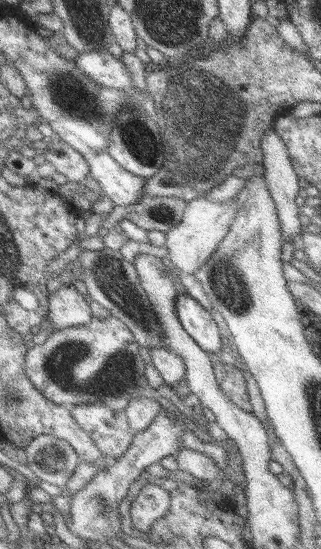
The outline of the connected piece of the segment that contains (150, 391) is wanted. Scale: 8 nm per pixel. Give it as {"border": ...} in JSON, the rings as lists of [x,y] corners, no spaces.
{"border":[[[113,315],[105,319],[93,317],[89,323],[72,326],[65,332],[67,342],[43,342],[30,348],[25,356],[27,379],[49,401],[61,408],[101,402],[117,412],[127,409],[131,398],[161,398],[147,382],[139,345],[121,320]]]}

